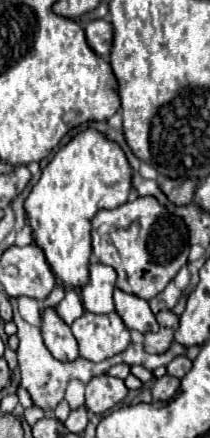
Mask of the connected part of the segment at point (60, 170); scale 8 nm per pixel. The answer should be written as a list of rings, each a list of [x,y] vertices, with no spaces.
[[[95,128],[79,132],[69,144],[65,144],[53,160],[43,168],[39,182],[33,186],[25,200],[25,210],[29,224],[33,228],[33,238],[39,248],[43,248],[47,262],[51,264],[57,280],[67,288],[79,288],[89,278],[89,256],[91,256],[91,218],[103,208],[117,208],[127,202],[129,192],[133,190],[131,166],[125,152],[115,140],[109,140]]]

